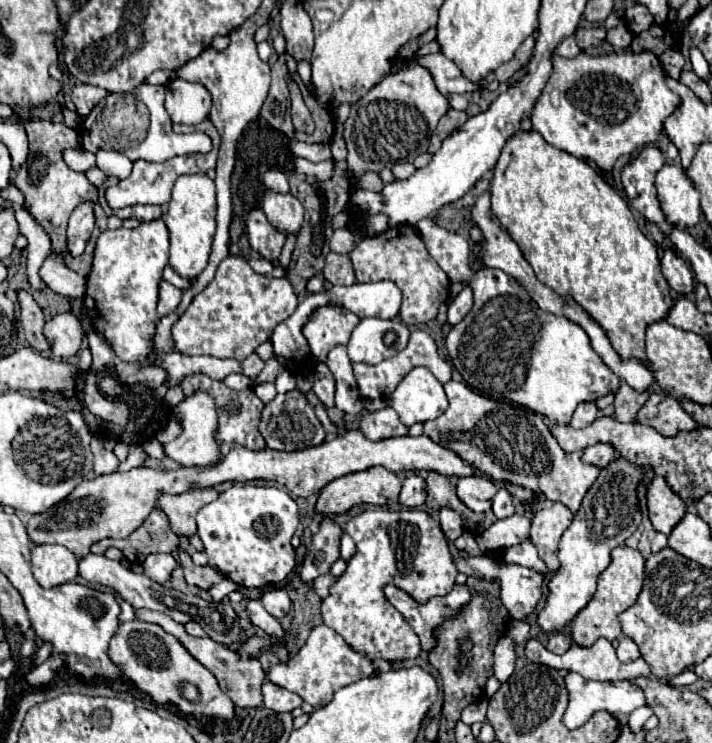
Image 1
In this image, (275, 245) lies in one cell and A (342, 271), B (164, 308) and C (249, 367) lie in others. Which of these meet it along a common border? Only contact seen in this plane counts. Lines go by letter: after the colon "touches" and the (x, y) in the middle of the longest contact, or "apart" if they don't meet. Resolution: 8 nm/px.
A: apart
B: apart
C: apart

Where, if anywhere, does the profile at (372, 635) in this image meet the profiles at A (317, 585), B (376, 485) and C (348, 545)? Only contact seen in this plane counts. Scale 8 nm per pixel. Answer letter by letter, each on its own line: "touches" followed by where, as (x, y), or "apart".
A: touches (328, 589)
B: touches (376, 506)
C: touches (353, 542)

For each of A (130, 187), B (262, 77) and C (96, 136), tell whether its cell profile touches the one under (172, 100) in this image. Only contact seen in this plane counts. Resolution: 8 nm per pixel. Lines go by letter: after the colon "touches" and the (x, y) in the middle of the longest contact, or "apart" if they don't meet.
A: touches (194, 124)
B: touches (203, 86)
C: touches (165, 107)

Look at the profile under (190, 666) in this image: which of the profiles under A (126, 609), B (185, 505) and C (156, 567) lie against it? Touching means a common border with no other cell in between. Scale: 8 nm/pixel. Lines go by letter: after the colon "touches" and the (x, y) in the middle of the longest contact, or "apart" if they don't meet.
A: touches (127, 621)
B: apart
C: apart

